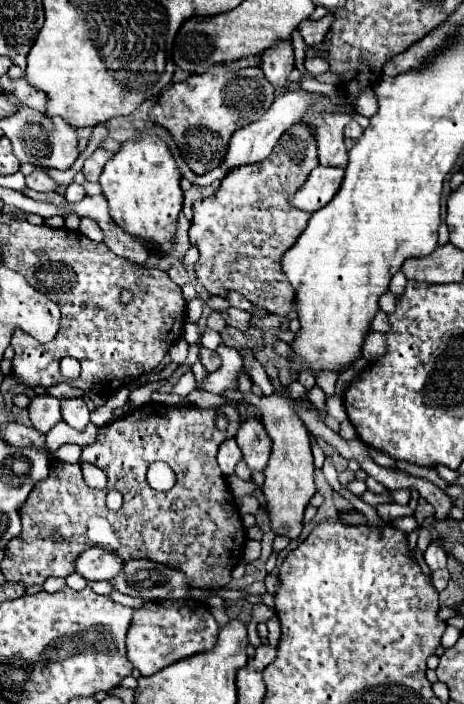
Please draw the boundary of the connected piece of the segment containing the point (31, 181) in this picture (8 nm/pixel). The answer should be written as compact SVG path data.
M35 169L29 177L27 177L27 187L33 189L33 191L57 191L57 183L47 177L41 169Z

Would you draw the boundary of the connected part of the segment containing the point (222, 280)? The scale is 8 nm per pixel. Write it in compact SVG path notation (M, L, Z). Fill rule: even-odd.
M297 123L281 135L267 159L229 171L213 197L193 203L189 239L201 253L195 275L211 295L225 297L227 289L235 289L271 313L287 315L293 309L295 291L283 273L281 257L303 233L309 213L293 209L287 199L317 165L313 129Z

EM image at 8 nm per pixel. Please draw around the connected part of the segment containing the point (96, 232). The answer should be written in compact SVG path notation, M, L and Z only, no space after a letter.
M83 217L83 219L81 219L81 233L83 233L85 237L89 237L91 241L95 241L95 243L103 243L103 231L101 231L99 225L97 225L93 219L89 219L89 217Z

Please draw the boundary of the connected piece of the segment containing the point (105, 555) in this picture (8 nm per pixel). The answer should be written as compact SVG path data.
M91 547L81 553L77 559L77 573L81 573L87 581L101 581L101 579L113 579L123 569L123 559L115 557L115 553Z

